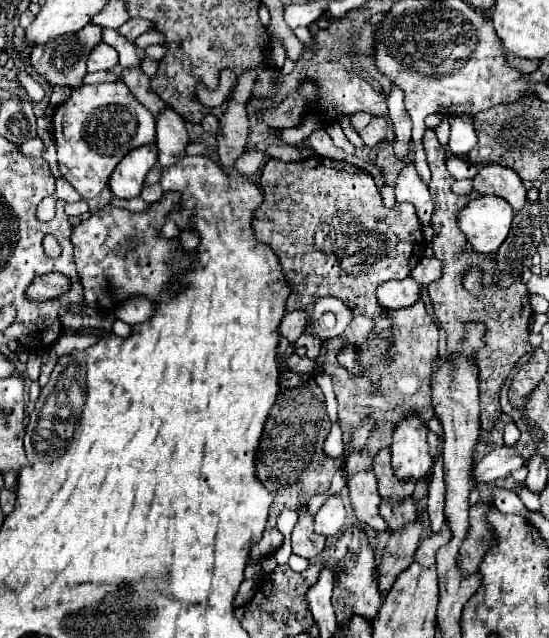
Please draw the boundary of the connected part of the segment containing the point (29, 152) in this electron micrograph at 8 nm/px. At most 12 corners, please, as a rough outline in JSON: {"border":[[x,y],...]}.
{"border":[[40,137],[18,147],[26,157],[38,157],[44,149]]}

